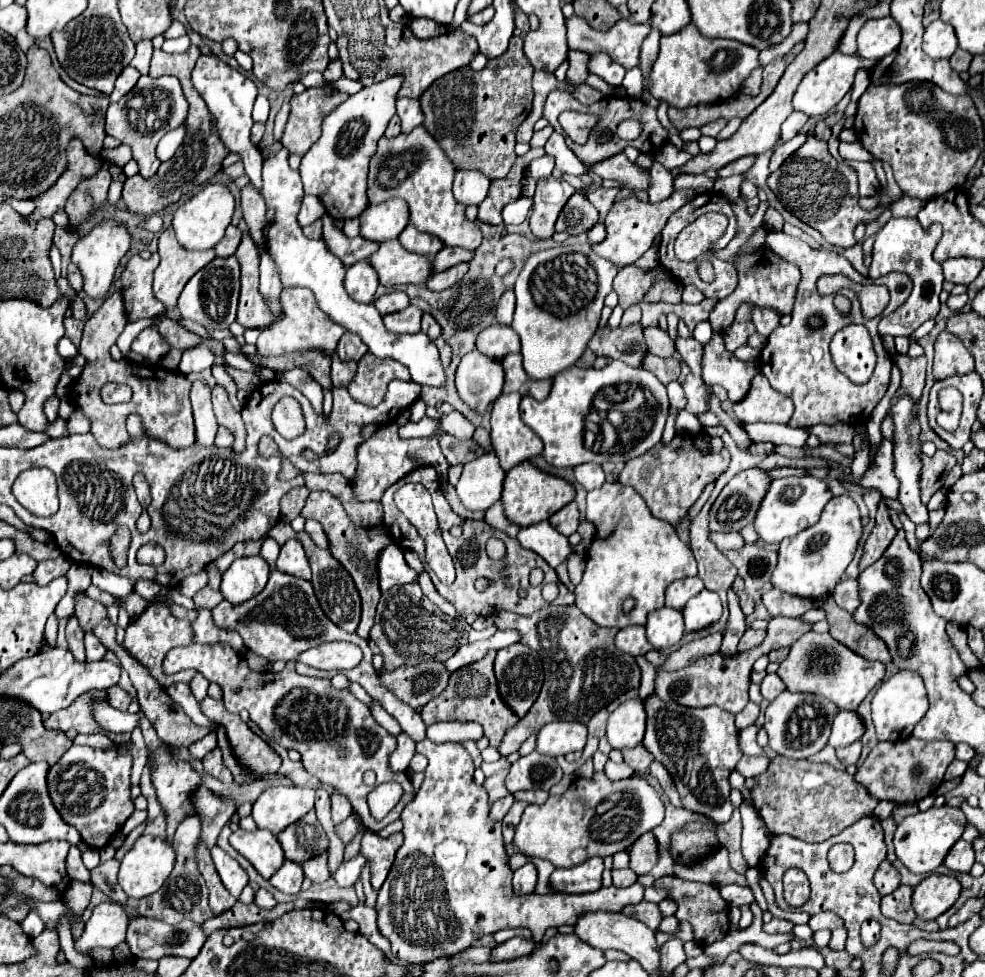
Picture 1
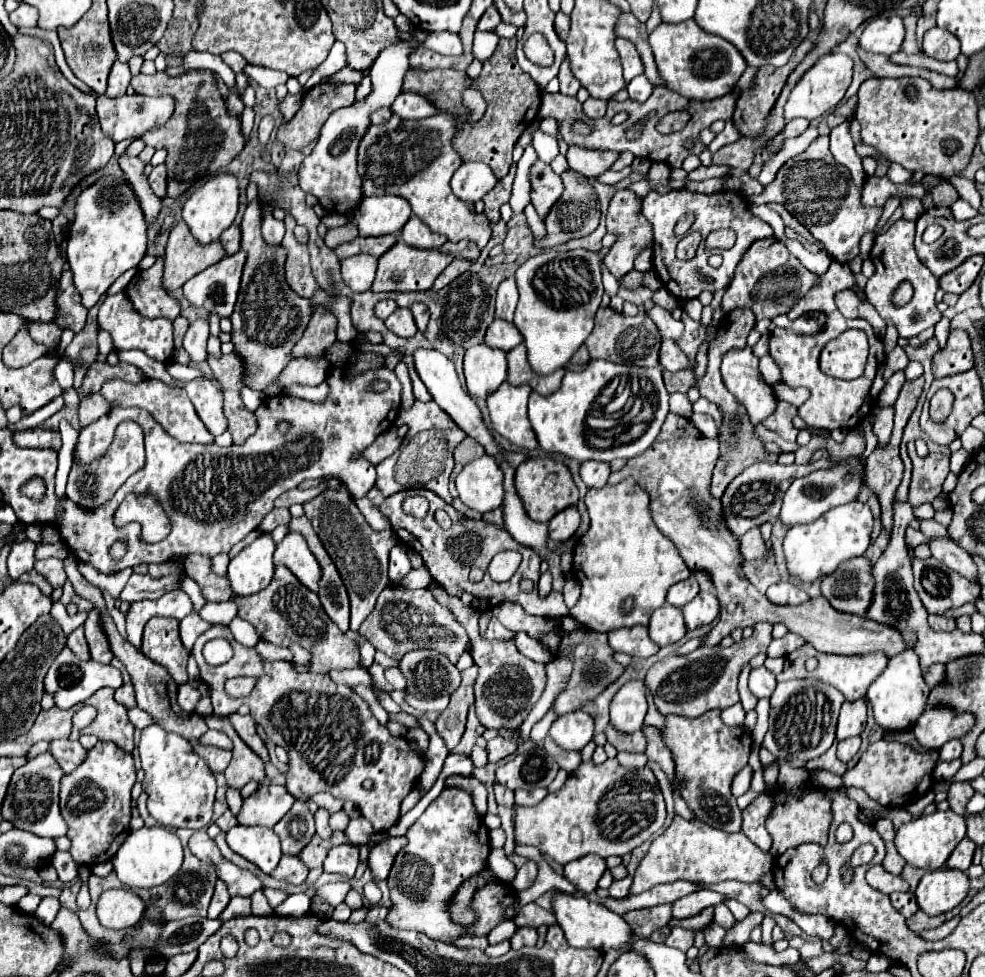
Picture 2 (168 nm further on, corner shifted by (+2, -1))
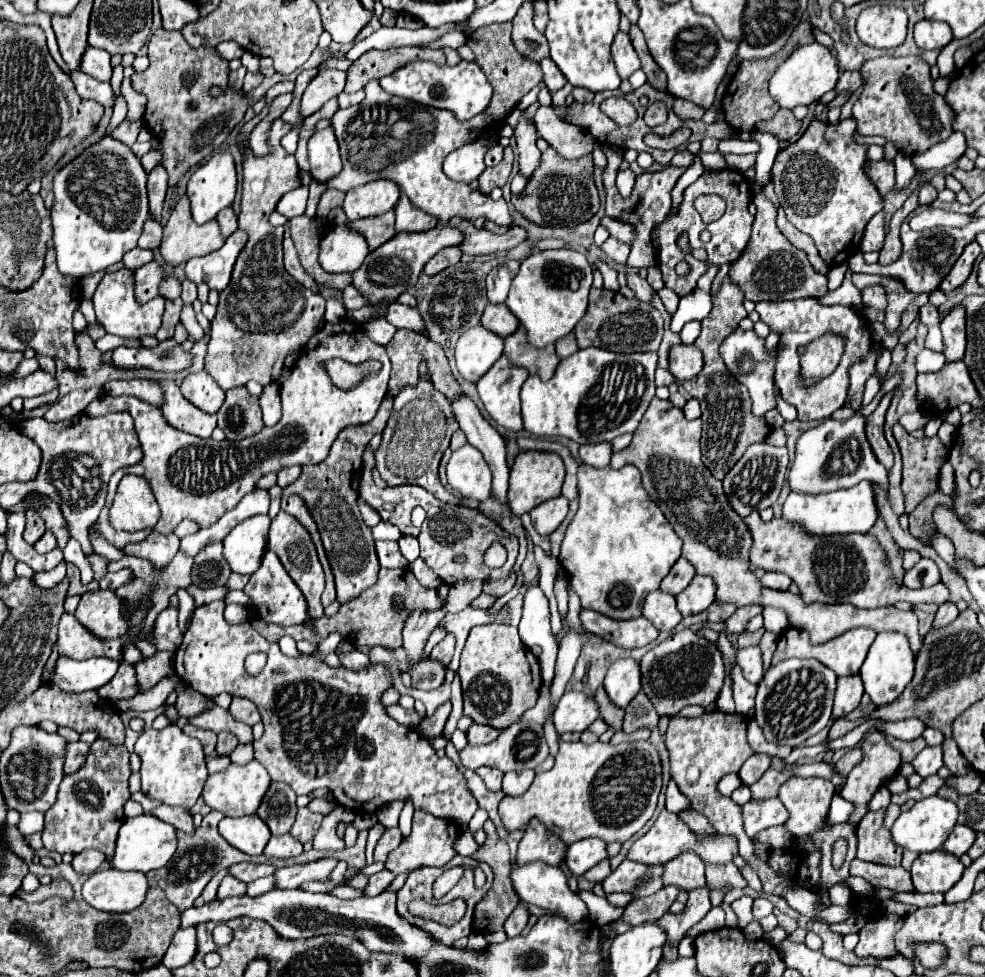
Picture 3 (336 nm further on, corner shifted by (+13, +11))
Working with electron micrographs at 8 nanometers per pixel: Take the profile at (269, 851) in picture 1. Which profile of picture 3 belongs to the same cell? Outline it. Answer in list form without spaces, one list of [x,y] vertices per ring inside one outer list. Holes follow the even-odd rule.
[[[255,814],[241,818],[223,818],[219,822],[219,834],[245,854],[261,854],[271,838],[267,824]]]

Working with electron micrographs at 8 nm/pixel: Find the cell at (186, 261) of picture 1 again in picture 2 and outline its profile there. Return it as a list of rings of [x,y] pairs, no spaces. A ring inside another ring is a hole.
[[[176,222],[170,230],[166,244],[162,288],[166,292],[182,288],[188,278],[216,264],[220,258],[224,258],[220,240],[202,246],[194,240],[194,236],[190,236],[190,230],[184,222]]]

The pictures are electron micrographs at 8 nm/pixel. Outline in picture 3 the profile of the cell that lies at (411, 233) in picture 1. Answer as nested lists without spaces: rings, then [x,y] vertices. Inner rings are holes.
[[[405,194],[395,206],[395,212],[397,212],[397,222],[395,222],[397,232],[425,232],[437,226],[439,222],[435,216],[429,216],[427,212],[413,206]]]

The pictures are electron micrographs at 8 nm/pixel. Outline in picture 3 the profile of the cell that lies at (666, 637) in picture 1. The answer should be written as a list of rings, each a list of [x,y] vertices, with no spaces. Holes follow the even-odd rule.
[[[661,590],[651,592],[643,604],[643,616],[663,632],[671,632],[681,622],[681,612],[677,610],[675,598]]]

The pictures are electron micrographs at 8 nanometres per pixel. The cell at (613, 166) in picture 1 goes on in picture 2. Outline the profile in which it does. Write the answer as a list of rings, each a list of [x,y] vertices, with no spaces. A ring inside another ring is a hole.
[[[570,146],[566,158],[568,158],[570,170],[586,178],[594,178],[610,170],[610,166],[614,164],[614,158],[618,158],[618,152],[592,152],[586,148]]]

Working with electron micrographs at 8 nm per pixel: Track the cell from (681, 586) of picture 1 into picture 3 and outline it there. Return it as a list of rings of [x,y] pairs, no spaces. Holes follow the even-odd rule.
[[[679,558],[673,564],[671,572],[663,578],[661,590],[667,592],[667,594],[671,594],[671,596],[677,596],[679,592],[683,592],[689,586],[689,582],[693,580],[693,576],[695,576],[695,568],[691,566],[691,562]]]

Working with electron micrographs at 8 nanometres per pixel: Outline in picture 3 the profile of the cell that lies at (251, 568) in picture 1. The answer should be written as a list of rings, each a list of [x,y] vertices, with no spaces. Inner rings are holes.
[[[267,514],[251,516],[239,522],[223,540],[223,554],[237,574],[253,574],[267,546],[267,532],[269,532],[271,518]]]

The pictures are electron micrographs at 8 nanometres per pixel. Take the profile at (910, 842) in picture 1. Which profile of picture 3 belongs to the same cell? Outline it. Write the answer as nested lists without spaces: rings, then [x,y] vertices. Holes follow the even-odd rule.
[[[929,796],[925,800],[919,800],[909,812],[903,812],[897,818],[897,822],[893,824],[893,828],[891,828],[893,842],[907,850],[917,852],[917,854],[939,850],[943,846],[943,842],[947,840],[947,836],[951,834],[955,822],[957,822],[957,816],[959,816],[959,808],[951,800],[945,800],[939,796]]]

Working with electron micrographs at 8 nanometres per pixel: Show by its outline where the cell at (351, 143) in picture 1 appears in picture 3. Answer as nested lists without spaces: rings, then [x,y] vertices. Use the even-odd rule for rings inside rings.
[[[331,126],[325,130],[317,130],[309,140],[309,164],[311,164],[311,176],[319,182],[327,182],[335,174],[341,172],[341,156],[339,146],[335,140],[335,134],[331,132]]]

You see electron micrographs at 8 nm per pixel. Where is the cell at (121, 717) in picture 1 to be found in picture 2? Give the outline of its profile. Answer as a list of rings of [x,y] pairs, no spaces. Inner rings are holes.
[[[158,726],[142,728],[138,745],[141,768],[146,772],[142,788],[148,794],[150,816],[170,828],[192,828],[206,826],[212,818],[216,780],[206,762],[194,754],[188,740],[178,734],[170,734]]]

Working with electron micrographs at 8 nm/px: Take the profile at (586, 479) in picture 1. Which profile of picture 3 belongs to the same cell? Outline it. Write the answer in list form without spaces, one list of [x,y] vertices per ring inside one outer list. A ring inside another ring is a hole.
[[[611,442],[583,444],[581,450],[579,450],[581,462],[583,462],[583,464],[589,464],[589,466],[595,466],[595,468],[605,468],[605,466],[609,466],[611,454],[613,454]]]

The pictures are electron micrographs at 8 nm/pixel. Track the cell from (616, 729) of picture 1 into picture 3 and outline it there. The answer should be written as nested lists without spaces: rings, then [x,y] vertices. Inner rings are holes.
[[[623,658],[611,664],[605,676],[605,690],[611,702],[615,702],[619,708],[625,708],[641,690],[639,662],[631,658]]]

